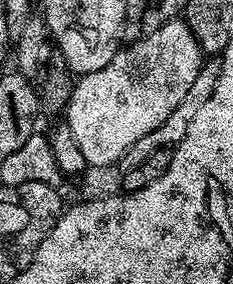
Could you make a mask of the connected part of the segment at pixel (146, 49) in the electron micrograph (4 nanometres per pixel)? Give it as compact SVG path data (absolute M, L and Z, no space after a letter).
M187 20L166 21L162 27L144 36L148 37L117 49L114 59L110 59L106 67L85 73L76 81L66 110L66 120L74 135L74 143L78 143L82 151L85 166L104 169L115 161L116 164L123 162L124 153L134 147L142 135L150 135L154 127L162 127L162 123L166 123L170 111L174 111L174 107L186 99L186 91L190 91L190 87L194 87L194 79L198 79L202 54L198 39L194 39Z

